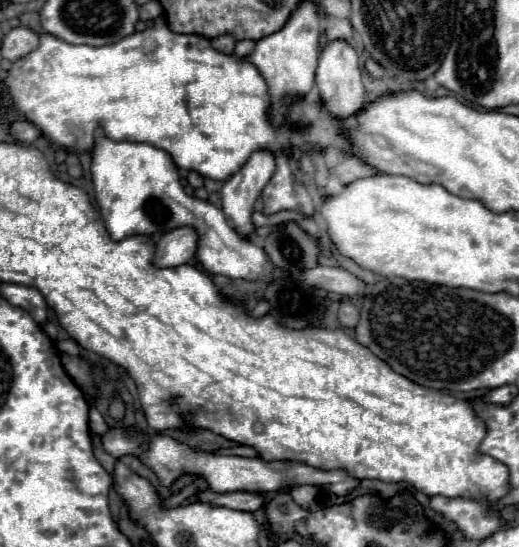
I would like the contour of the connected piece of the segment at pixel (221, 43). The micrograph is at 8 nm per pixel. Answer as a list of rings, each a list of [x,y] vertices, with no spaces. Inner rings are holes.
[[[226,34],[226,36],[218,36],[218,38],[210,40],[210,44],[212,44],[214,50],[218,50],[218,52],[222,52],[222,54],[232,54],[236,42],[234,42],[234,38],[230,38],[230,36]]]

